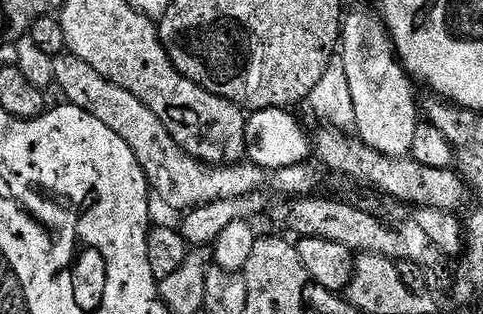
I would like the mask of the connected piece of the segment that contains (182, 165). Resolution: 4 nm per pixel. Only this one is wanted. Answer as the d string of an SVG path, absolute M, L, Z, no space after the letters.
M60 55L55 58L54 84L57 83L63 88L63 93L68 102L93 115L93 119L101 119L109 131L121 135L129 147L133 147L133 155L137 155L137 161L146 173L148 184L154 196L167 207L177 211L186 212L188 209L195 209L209 202L224 201L225 199L239 198L241 195L251 194L262 190L266 170L260 165L240 163L237 165L207 165L199 161L193 155L189 155L176 143L173 135L125 87L117 87L117 83L109 83L105 75L97 75L89 63L70 55Z

